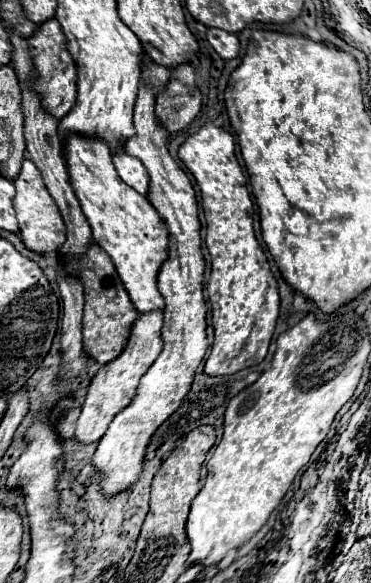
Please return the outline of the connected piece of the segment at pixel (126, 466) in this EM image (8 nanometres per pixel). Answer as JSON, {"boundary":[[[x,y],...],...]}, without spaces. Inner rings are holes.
{"boundary":[[[144,57],[144,81],[140,85],[140,93],[136,99],[136,111],[134,111],[134,129],[136,135],[130,137],[124,143],[124,151],[138,157],[144,167],[150,173],[150,193],[148,201],[154,205],[154,209],[164,219],[168,231],[170,231],[170,253],[164,261],[160,275],[158,275],[158,289],[164,297],[166,309],[164,309],[164,327],[162,327],[162,339],[164,349],[146,371],[146,375],[140,379],[138,395],[126,411],[120,411],[114,421],[110,423],[106,435],[100,439],[98,449],[94,453],[94,469],[100,473],[100,491],[102,495],[116,497],[122,491],[128,491],[138,477],[142,475],[142,463],[146,457],[146,447],[154,435],[154,431],[182,405],[186,399],[196,367],[206,355],[208,341],[206,341],[206,303],[202,295],[202,283],[204,283],[204,255],[202,255],[202,239],[200,239],[200,221],[198,221],[198,203],[196,193],[186,177],[186,173],[178,167],[178,163],[168,153],[166,143],[166,129],[156,123],[154,115],[154,97],[160,87],[152,87],[152,79],[168,81],[172,71],[160,65],[154,65],[148,57]]]}

